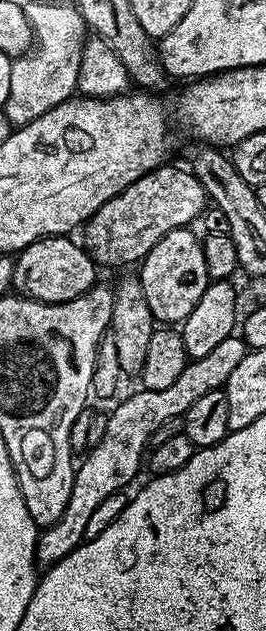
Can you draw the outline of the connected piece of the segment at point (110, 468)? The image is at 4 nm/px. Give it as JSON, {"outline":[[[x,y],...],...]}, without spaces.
{"outline":[[[241,335],[224,338],[224,342],[219,342],[209,354],[204,354],[204,358],[190,360],[184,374],[180,374],[180,378],[176,378],[172,386],[167,386],[165,390],[142,388],[132,393],[127,400],[119,399],[113,405],[114,413],[104,420],[104,438],[100,438],[100,446],[89,449],[85,453],[86,461],[83,464],[81,461],[75,467],[72,494],[68,498],[68,506],[64,506],[64,514],[60,514],[58,521],[49,528],[41,529],[34,551],[34,562],[39,569],[51,568],[78,548],[86,539],[88,521],[100,502],[104,502],[104,498],[112,494],[129,489],[128,486],[137,478],[138,471],[144,468],[144,457],[151,447],[156,430],[170,418],[184,417],[188,406],[192,406],[192,402],[197,402],[202,395],[217,388],[225,389],[232,370],[240,366],[247,351]]]}

